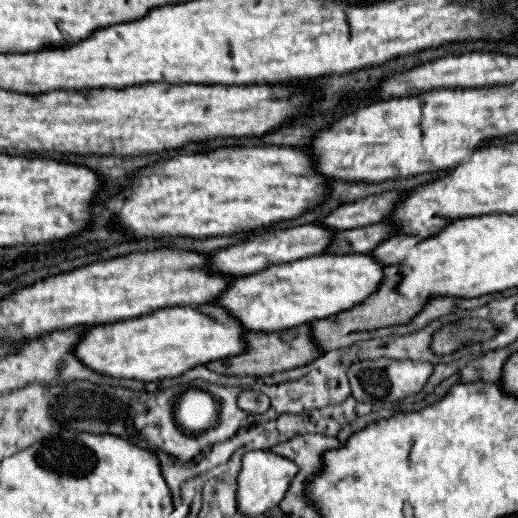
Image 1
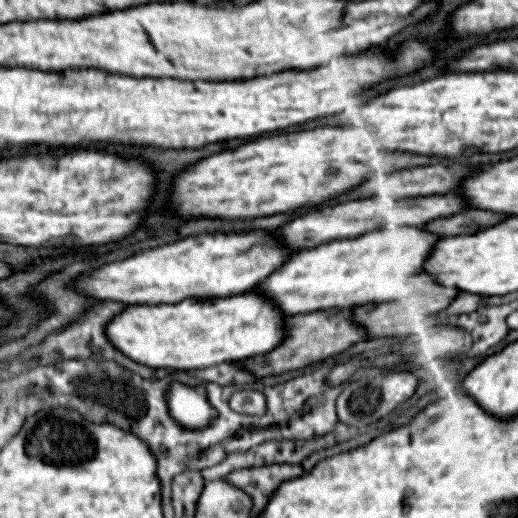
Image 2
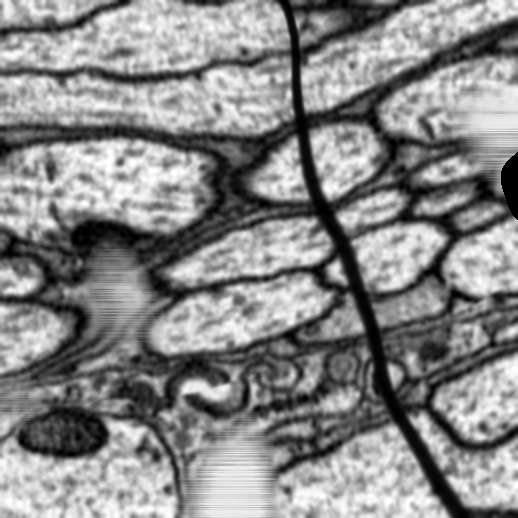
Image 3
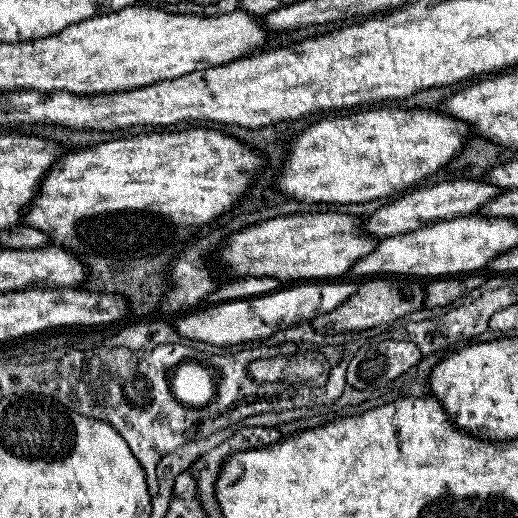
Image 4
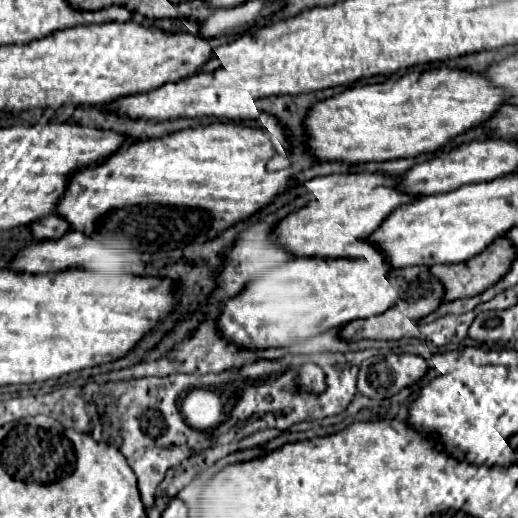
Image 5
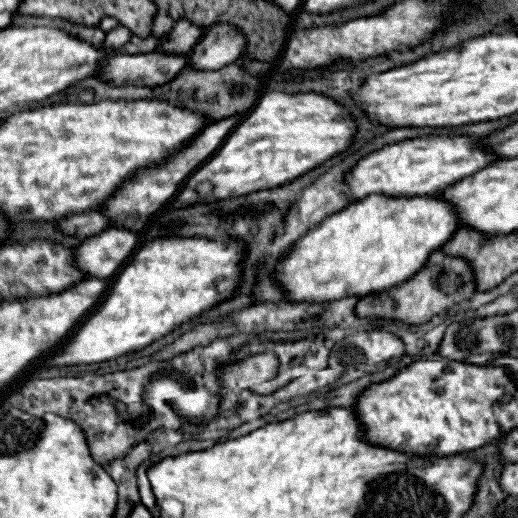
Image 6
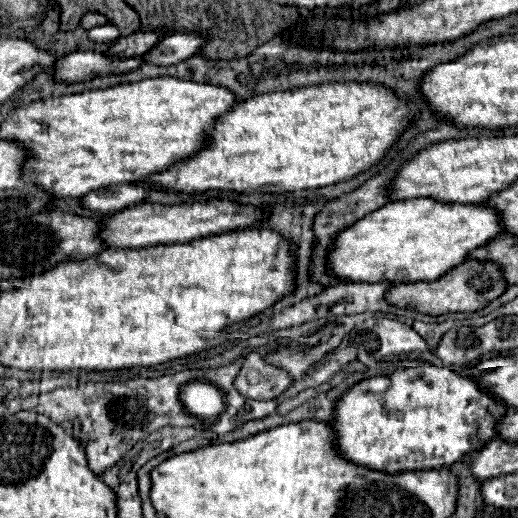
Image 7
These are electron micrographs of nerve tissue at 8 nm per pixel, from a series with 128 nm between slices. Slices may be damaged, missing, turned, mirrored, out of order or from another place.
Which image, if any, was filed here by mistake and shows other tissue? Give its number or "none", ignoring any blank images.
none

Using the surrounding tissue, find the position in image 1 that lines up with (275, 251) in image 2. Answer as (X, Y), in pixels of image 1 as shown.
(267, 260)

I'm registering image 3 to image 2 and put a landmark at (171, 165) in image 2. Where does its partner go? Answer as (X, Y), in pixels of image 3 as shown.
(177, 166)

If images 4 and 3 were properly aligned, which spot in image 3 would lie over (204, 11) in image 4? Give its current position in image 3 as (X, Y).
(201, 8)

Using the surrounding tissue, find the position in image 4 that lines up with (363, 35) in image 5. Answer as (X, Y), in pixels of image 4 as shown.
(371, 52)

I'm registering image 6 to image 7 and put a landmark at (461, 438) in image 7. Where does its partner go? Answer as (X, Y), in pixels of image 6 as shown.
(459, 428)

